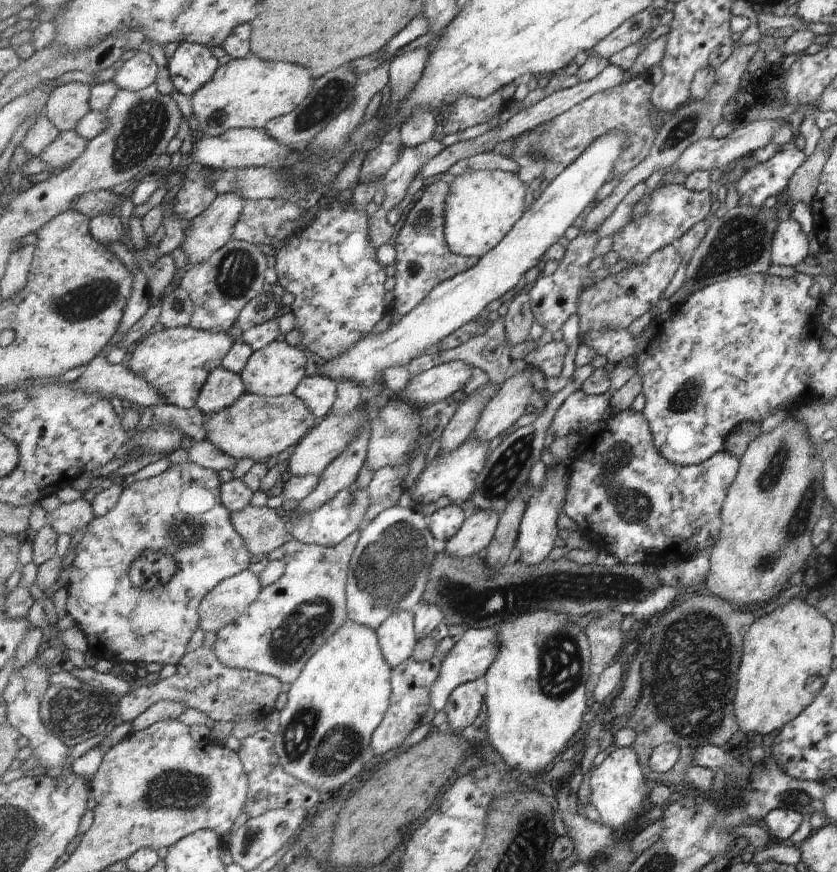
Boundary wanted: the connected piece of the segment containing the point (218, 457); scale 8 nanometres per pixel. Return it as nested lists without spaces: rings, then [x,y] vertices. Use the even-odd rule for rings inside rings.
[[[207,440],[194,442],[187,450],[188,460],[206,469],[213,469],[217,472],[235,470],[237,459],[225,454],[218,446]]]

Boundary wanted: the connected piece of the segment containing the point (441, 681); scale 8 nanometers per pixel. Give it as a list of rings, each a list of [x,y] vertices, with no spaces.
[[[496,628],[491,629],[467,629],[462,637],[455,642],[453,648],[442,660],[443,664],[439,673],[438,681],[435,682],[430,694],[430,705],[436,710],[444,710],[450,694],[462,684],[469,681],[482,683],[483,678],[492,668],[496,661],[496,654],[500,650],[500,639]]]

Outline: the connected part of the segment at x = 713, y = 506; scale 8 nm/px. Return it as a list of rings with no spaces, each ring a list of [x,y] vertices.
[[[583,391],[571,394],[559,408],[551,425],[553,438],[565,438],[577,430],[587,430],[593,438],[593,456],[591,462],[576,460],[572,470],[572,480],[568,488],[568,497],[564,504],[564,511],[580,526],[580,532],[607,538],[611,536],[611,542],[615,540],[611,549],[615,561],[624,565],[636,565],[645,563],[649,554],[667,552],[669,548],[683,544],[691,540],[691,548],[697,548],[699,552],[708,549],[710,552],[720,534],[721,504],[726,499],[725,490],[731,488],[733,480],[740,468],[739,459],[729,451],[723,449],[713,454],[703,462],[696,465],[683,466],[669,462],[661,454],[653,440],[653,433],[649,421],[643,413],[632,408],[620,413],[609,413],[614,393],[583,395]]]

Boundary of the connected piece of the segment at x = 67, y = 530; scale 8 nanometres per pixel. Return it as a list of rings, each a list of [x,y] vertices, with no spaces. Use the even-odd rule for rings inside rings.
[[[80,498],[72,503],[63,503],[48,513],[47,525],[59,534],[71,535],[89,526],[96,517],[91,502]]]

